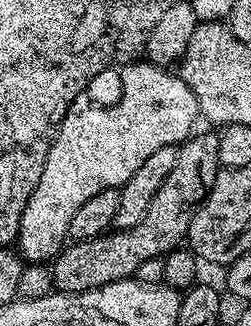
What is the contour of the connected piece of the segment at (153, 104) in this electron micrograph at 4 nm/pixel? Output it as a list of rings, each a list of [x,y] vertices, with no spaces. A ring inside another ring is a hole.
[[[146,60],[120,65],[117,73],[119,99],[112,106],[112,75],[94,75],[71,101],[63,123],[55,131],[41,180],[37,180],[37,188],[33,188],[21,212],[17,250],[24,263],[50,263],[68,241],[69,220],[85,200],[102,190],[122,188],[157,148],[178,147],[196,129],[195,118],[200,117],[197,96],[178,73]]]

